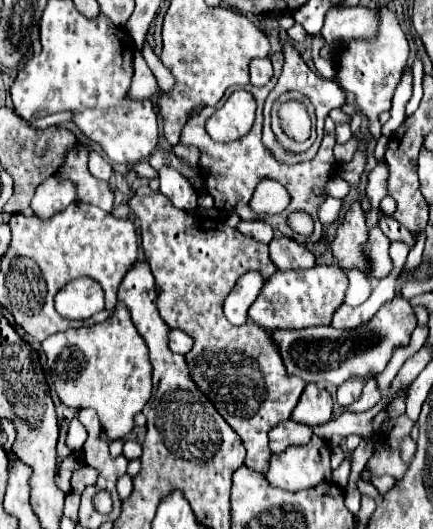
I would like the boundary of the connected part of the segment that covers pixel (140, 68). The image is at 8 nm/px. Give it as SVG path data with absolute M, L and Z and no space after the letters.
M135 51L135 67L137 67L137 75L133 75L133 81L131 81L129 99L139 101L139 99L149 99L151 95L157 95L157 91L159 91L157 81L153 77L151 69L147 67L141 51Z

